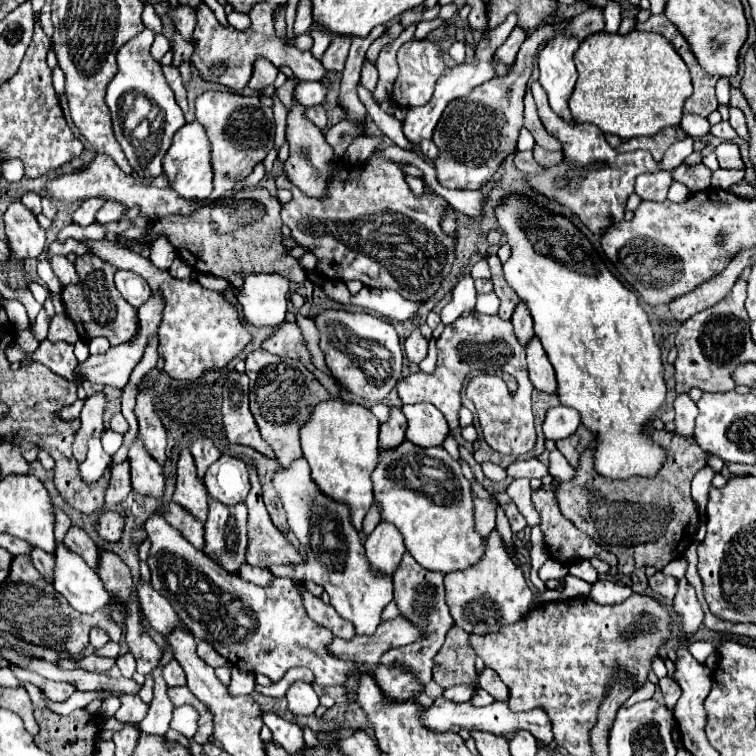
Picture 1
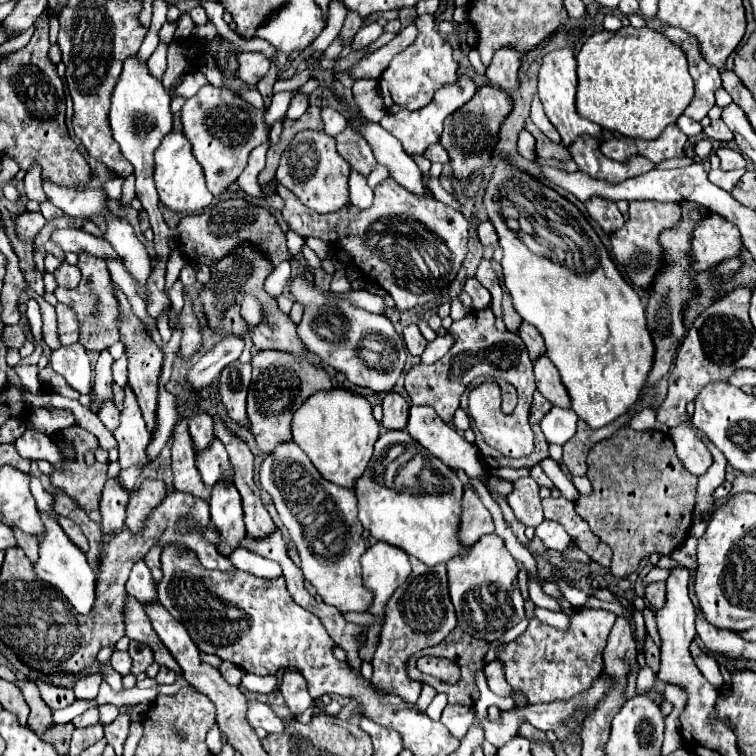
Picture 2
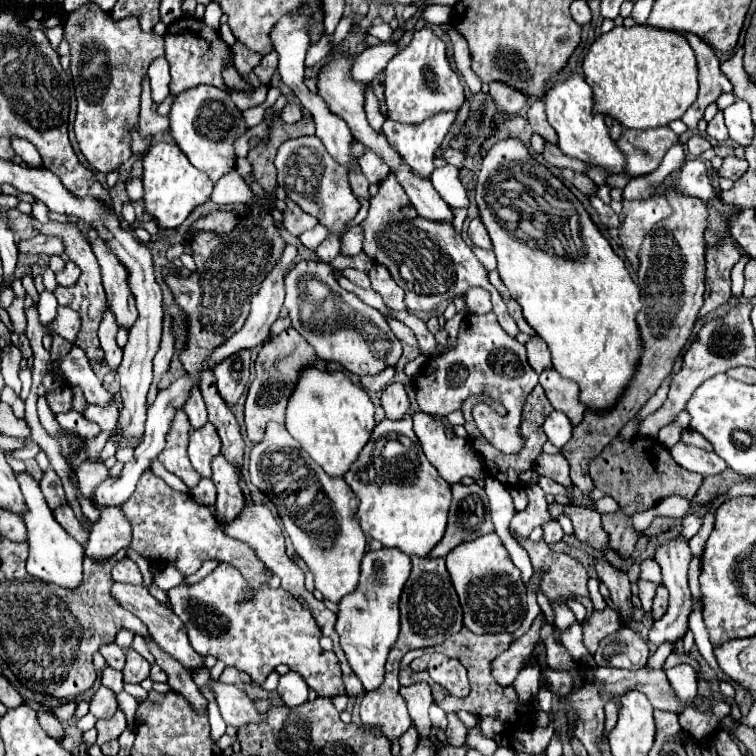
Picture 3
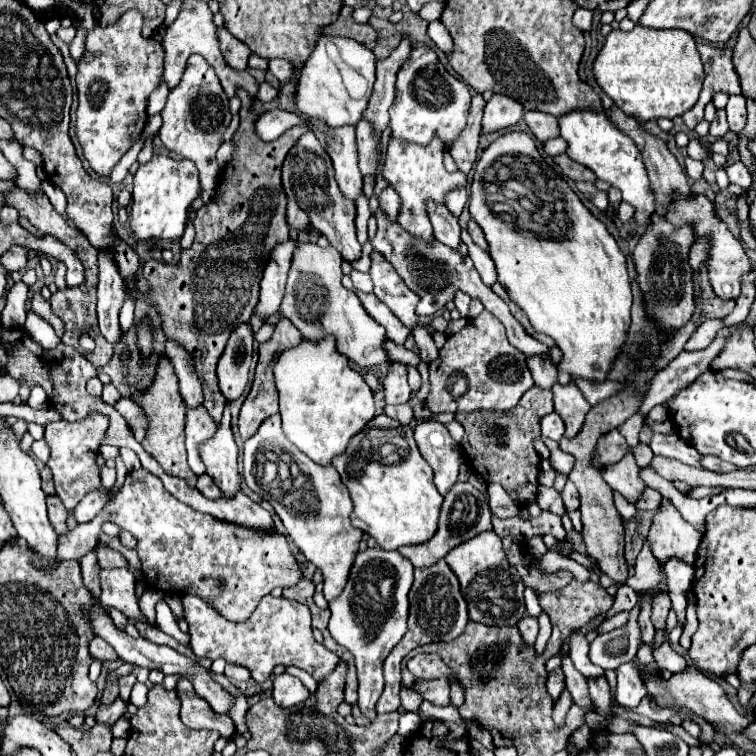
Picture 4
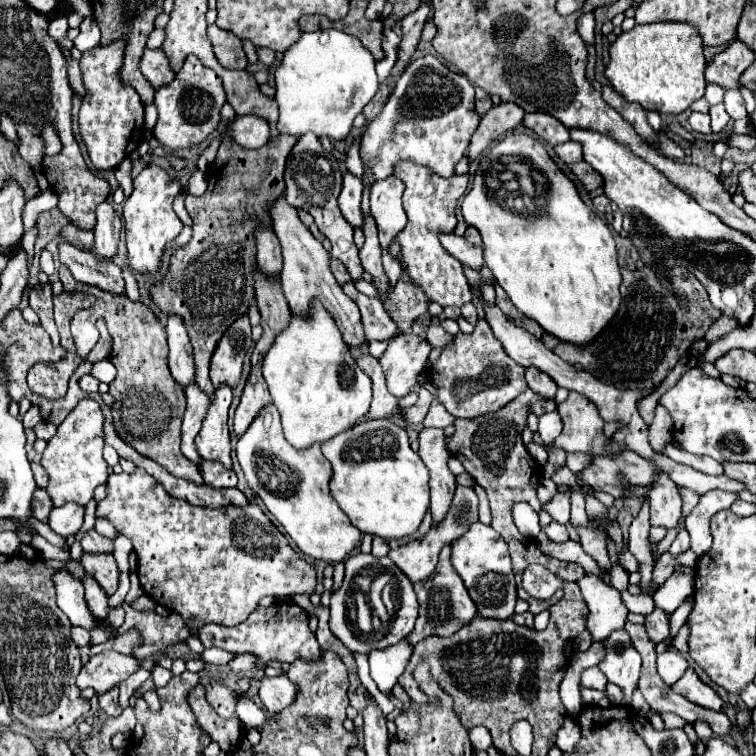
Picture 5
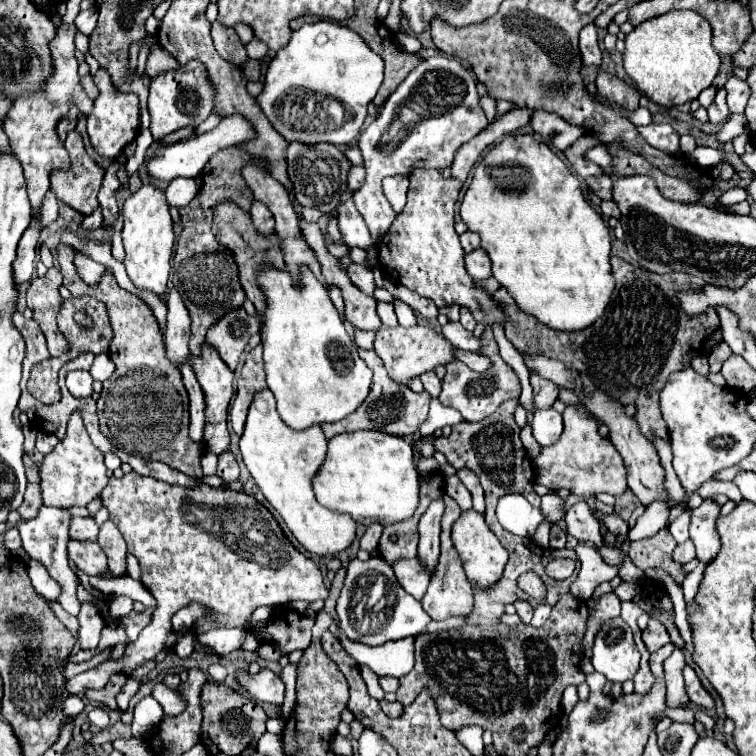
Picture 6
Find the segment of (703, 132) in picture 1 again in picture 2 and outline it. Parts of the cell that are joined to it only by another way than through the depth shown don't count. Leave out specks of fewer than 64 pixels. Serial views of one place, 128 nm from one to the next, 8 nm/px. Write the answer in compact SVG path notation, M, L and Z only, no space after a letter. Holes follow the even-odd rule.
M680 116L676 124L678 124L678 126L680 126L680 130L682 130L684 134L688 134L688 136L698 136L698 134L702 132L700 122L696 122L696 120L688 118L688 116Z

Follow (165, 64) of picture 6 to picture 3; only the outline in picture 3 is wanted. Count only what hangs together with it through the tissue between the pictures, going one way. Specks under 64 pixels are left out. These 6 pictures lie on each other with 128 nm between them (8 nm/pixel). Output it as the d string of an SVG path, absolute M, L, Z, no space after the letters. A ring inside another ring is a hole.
M86 2L78 10L70 12L64 22L64 38L70 44L70 74L74 94L78 100L78 114L74 122L74 134L80 144L80 152L98 172L112 172L124 164L132 152L128 152L128 140L124 140L124 124L140 112L140 82L146 76L148 64L156 56L164 56L164 38L142 32L136 20L114 20L110 12L104 12L96 2Z

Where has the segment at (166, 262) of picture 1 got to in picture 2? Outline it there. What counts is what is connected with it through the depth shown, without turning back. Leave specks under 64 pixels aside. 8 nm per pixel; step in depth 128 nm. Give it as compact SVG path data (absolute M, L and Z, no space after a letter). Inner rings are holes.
M132 54L122 64L122 74L118 78L118 84L112 92L112 106L110 106L110 126L114 132L114 140L120 144L124 158L134 166L136 176L136 196L142 202L142 208L148 212L150 228L154 232L154 252L156 262L152 266L150 278L146 282L146 294L148 304L146 312L154 320L170 306L170 298L166 294L166 262L172 254L172 248L168 246L168 240L176 234L172 228L166 226L162 220L162 212L158 208L158 192L154 186L154 152L160 146L162 138L172 130L174 126L174 114L170 110L170 92L162 86L158 78L154 78L148 70L148 64L138 58L138 54ZM124 352L122 358L114 360L114 364L112 364L112 376L114 376L114 382L120 388L128 386L128 360L126 360L126 352Z

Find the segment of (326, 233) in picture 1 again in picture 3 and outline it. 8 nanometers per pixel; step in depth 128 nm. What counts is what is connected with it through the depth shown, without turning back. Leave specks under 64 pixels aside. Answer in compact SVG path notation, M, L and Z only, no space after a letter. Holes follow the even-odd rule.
M388 174L380 182L378 194L372 198L372 208L368 212L368 218L360 224L364 230L364 254L376 264L388 268L390 276L406 294L404 296L406 308L410 312L418 310L430 312L436 306L450 302L454 296L462 296L464 292L468 292L470 286L480 286L492 294L492 306L500 326L510 336L516 336L518 334L516 322L506 312L506 304L502 302L498 290L490 284L488 270L474 256L470 246L464 242L462 234L456 232L456 228L448 222L432 222L422 216L408 220L402 214L402 208L408 204L410 200L406 192L400 188L396 178ZM290 198L284 200L286 202L286 210L282 212L284 216L284 228L294 234L294 236L300 236L302 232L314 228L318 224L318 218L316 216L310 216L306 212L302 212L302 208L298 204L294 204Z

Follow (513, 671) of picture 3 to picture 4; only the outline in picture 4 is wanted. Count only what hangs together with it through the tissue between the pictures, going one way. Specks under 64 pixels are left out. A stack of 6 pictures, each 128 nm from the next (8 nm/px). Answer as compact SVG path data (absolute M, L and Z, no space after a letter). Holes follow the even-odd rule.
M526 616L522 620L522 624L518 626L520 630L520 636L522 636L522 642L526 646L534 646L536 642L536 636L538 636L538 618L532 618L532 616Z

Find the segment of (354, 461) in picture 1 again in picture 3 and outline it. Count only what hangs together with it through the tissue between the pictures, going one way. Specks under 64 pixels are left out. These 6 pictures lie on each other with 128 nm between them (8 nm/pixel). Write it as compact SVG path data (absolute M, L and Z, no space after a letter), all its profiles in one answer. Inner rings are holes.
M316 368L302 372L300 384L288 400L286 430L328 476L342 478L350 470L364 444L370 440L374 426L374 404L370 396L358 388L346 372L320 372Z

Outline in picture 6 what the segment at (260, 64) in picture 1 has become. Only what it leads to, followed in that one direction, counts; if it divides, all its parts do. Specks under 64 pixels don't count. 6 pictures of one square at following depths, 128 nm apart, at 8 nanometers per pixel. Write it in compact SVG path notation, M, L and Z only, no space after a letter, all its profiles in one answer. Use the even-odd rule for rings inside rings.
M214 22L212 24L212 38L214 38L216 52L224 60L228 60L232 64L244 64L248 60L246 48L240 44L238 34L234 32L234 28L224 28L222 24Z

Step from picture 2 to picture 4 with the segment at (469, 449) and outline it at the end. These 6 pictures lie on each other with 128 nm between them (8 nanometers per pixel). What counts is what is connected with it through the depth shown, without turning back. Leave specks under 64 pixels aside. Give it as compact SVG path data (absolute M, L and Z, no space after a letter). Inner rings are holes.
M422 420L414 428L414 438L420 454L434 470L434 484L440 494L446 494L458 480L460 466L466 464L460 444L452 440L446 426L436 420Z

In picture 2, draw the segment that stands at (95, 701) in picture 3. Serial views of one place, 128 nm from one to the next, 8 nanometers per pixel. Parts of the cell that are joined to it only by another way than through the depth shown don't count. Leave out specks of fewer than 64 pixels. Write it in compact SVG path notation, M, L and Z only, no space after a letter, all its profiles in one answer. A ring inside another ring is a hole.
M104 704L104 706L100 706L100 722L102 724L110 724L112 720L116 720L118 718L118 708L116 706L112 706L112 704Z

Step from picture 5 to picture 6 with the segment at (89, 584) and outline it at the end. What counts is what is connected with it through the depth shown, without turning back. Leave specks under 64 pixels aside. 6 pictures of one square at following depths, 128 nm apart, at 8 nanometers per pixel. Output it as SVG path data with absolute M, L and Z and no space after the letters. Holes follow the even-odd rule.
M84 602L78 614L80 620L80 646L82 648L96 648L100 640L100 630L104 628L104 618L100 610L92 602Z

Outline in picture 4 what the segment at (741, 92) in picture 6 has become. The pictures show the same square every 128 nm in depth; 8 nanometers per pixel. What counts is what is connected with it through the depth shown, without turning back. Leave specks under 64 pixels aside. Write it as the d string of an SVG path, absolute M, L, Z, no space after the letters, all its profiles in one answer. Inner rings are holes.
M730 96L726 104L726 114L728 114L728 124L732 132L740 132L746 124L746 100L744 96Z

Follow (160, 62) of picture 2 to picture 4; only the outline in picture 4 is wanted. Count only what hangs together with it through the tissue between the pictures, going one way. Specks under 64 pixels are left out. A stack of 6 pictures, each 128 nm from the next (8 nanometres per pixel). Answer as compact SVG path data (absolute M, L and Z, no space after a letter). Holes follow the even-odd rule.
M160 82L160 86L158 86L158 88L150 94L150 98L148 98L148 108L146 108L148 116L162 112L162 108L164 108L164 104L166 104L166 98L168 98L168 92L170 92L168 84L166 84L166 82Z

